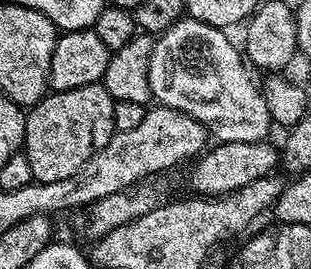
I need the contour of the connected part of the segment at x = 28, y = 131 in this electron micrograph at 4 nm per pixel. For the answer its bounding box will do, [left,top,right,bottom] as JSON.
[22,83,116,187]

